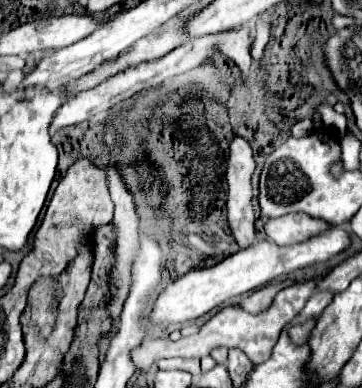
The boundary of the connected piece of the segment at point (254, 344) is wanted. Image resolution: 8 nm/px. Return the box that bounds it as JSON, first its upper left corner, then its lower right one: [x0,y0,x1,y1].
[131,280,315,370]

